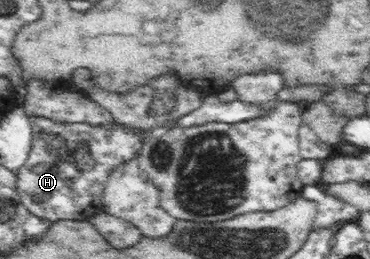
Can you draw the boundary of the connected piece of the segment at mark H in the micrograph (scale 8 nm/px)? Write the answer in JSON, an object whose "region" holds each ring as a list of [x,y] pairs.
{"region":[[[30,116],[30,123],[31,123],[31,128],[32,128],[31,150],[30,150],[28,159],[26,160],[26,163],[21,168],[19,168],[19,170],[17,170],[17,174],[16,174],[16,186],[18,188],[18,196],[20,197],[20,200],[22,201],[23,206],[27,207],[27,210],[29,210],[31,214],[39,218],[42,218],[44,220],[51,221],[53,223],[59,220],[67,220],[67,219],[76,219],[79,221],[90,221],[90,218],[95,216],[95,214],[97,214],[97,212],[99,212],[101,208],[103,207],[102,206],[102,196],[103,196],[104,188],[105,188],[105,185],[107,184],[108,176],[110,175],[110,172],[113,169],[115,169],[117,165],[124,163],[127,160],[137,158],[138,153],[142,150],[142,144],[140,143],[142,141],[142,132],[149,131],[149,130],[140,130],[140,128],[132,128],[132,126],[125,126],[124,124],[121,124],[116,121],[105,122],[105,124],[89,124],[87,122],[57,123],[55,121],[49,120],[48,118],[43,118],[39,116]]]}

